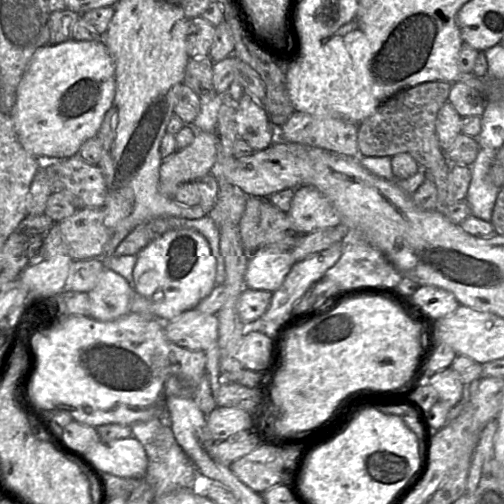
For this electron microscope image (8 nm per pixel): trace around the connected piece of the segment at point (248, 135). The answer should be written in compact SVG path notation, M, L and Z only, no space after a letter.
M247 92L238 102L235 122L238 137L255 151L267 149L277 139L277 128L271 123L265 108Z

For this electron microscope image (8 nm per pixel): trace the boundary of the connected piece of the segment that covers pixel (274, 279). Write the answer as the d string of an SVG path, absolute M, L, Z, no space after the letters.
M261 247L248 260L244 275L245 286L274 293L294 264L289 249Z

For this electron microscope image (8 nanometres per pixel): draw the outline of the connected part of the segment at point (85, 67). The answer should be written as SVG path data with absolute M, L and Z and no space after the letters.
M72 37L71 40L60 43L48 43L39 48L32 56L28 67L17 87L15 103L11 107L10 116L15 127L18 139L23 147L39 160L59 160L78 155L81 144L95 135L97 135L104 115L112 105L115 95L115 75L114 63L107 47L102 40L99 41L80 41Z

